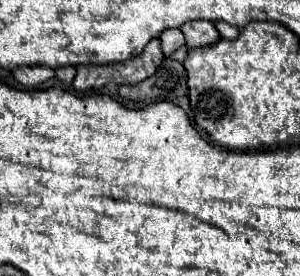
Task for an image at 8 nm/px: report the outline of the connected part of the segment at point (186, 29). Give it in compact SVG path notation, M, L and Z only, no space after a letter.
M192 21L192 23L184 23L180 27L180 31L186 37L186 45L192 47L204 47L204 45L212 45L220 39L220 33L216 31L212 21Z

